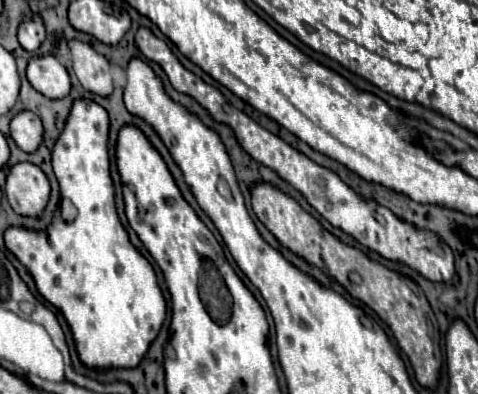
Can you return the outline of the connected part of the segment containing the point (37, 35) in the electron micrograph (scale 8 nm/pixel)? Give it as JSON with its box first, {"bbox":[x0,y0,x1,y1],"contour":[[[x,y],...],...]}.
{"bbox":[18,16,46,52],"contour":[[[32,16],[32,18],[24,20],[18,28],[18,42],[28,52],[36,52],[38,46],[42,44],[44,36],[46,36],[46,30],[44,30],[44,22],[40,16]]]}

